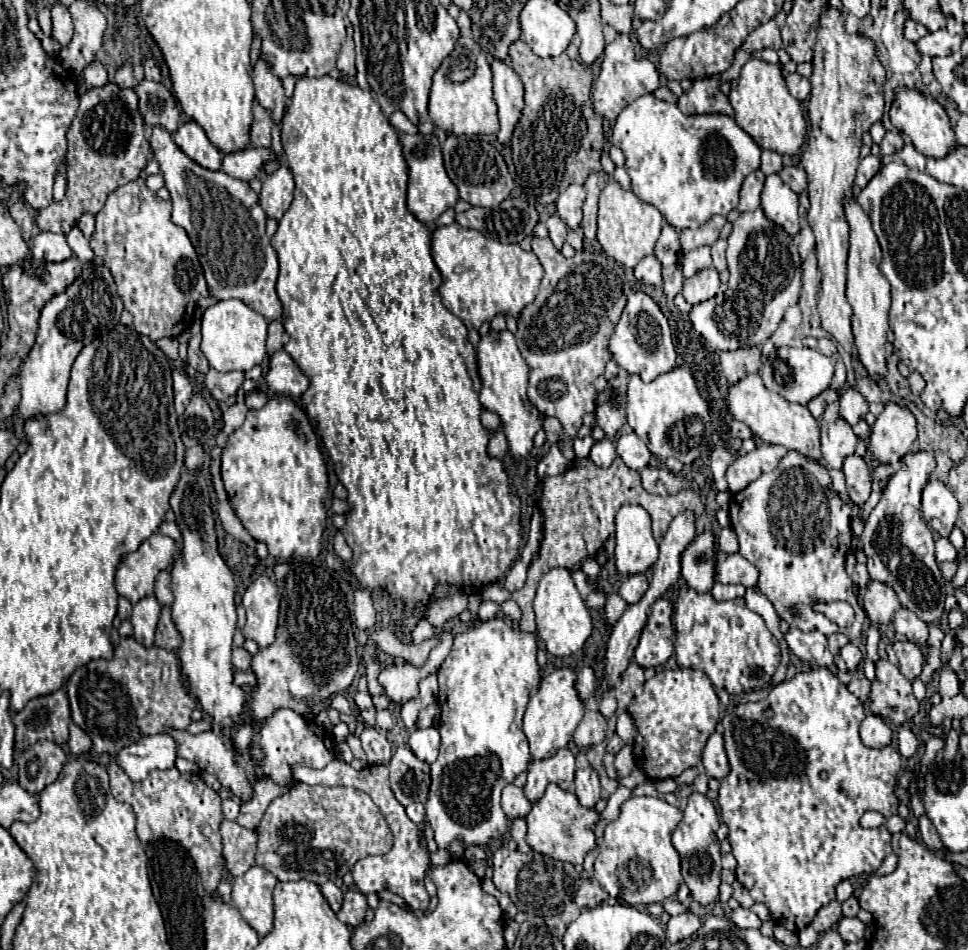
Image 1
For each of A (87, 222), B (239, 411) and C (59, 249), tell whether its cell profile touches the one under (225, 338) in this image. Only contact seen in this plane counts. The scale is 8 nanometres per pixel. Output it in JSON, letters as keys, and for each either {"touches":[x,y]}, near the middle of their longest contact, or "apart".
{"A":"apart","B":"apart","C":"apart"}

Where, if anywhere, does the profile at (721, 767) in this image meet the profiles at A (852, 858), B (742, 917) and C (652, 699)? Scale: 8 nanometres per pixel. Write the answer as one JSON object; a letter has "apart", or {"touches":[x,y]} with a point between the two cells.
{"A":{"touches":[726,756]},"B":"apart","C":{"touches":[705,745]}}

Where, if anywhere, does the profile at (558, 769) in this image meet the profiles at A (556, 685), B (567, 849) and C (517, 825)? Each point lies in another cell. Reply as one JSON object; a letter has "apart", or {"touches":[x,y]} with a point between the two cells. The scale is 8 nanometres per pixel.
{"A":{"touches":[550,755]},"B":{"touches":[557,785]},"C":"apart"}

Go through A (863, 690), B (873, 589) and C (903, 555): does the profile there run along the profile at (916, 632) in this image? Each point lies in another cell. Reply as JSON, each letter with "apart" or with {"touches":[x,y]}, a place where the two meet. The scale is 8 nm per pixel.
{"A":"apart","B":{"touches":[894,615]},"C":{"touches":[915,615]}}

